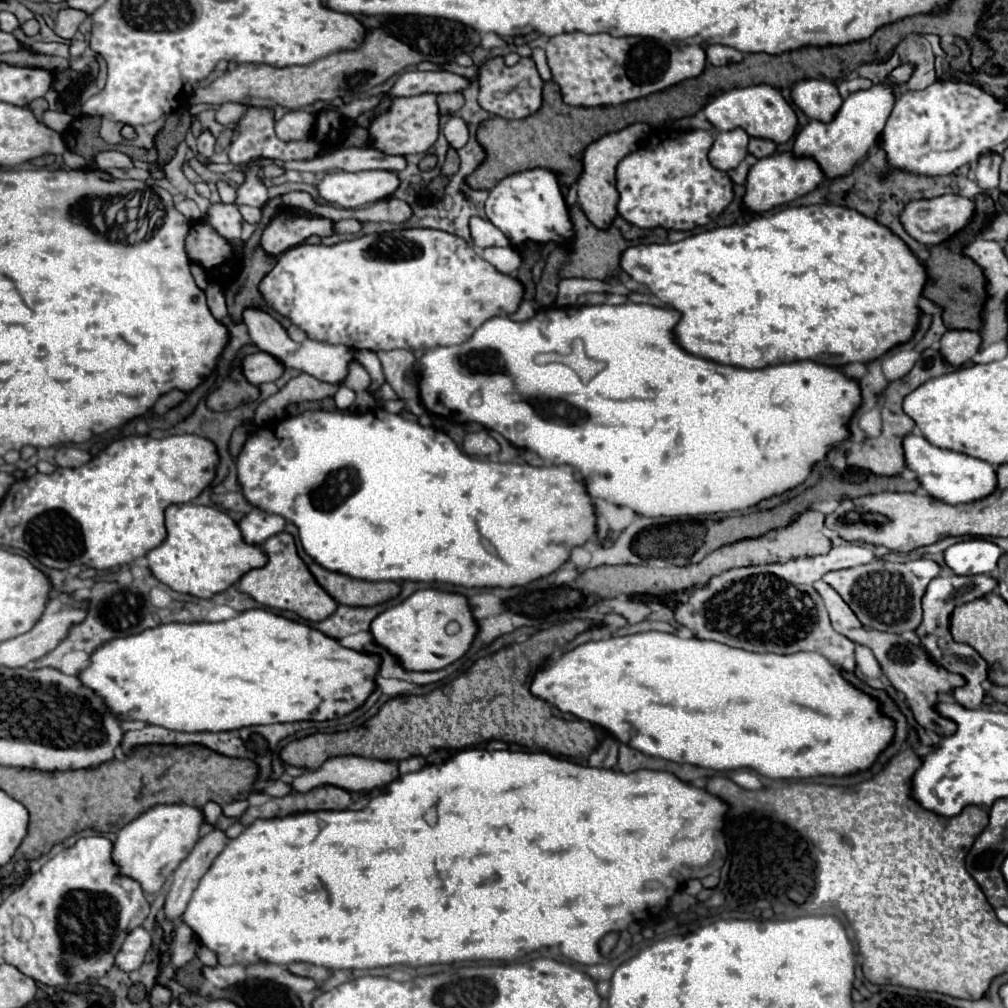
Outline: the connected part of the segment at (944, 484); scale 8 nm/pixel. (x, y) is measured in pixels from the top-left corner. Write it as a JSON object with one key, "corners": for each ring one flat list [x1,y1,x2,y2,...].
{"corners":[[908,434,904,438,904,456,906,466,918,474,922,488,928,490,932,498,938,498,946,504,964,504,982,500,982,496,990,496,998,488,996,470,992,464,972,456,964,456,960,452,932,446,922,434]]}

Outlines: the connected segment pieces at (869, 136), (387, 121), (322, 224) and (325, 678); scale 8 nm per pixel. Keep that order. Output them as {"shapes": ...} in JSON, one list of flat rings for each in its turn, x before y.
{"shapes":[[[902,64,898,66,892,74,890,74,890,80,886,84,880,84,880,86,872,86,870,90,860,90,860,92,854,92,850,94,840,112,836,114,836,118,828,124,824,122,818,122,818,120,810,120,796,136,794,140,794,156,796,158,812,158,818,162,820,170,824,172,824,176,828,180,836,180,836,178,842,178,842,176,848,176,856,164,860,164,868,150,874,146,874,142,878,140,880,132,884,130,884,124,892,112,892,106,894,106,894,94,892,94,892,88,890,84,896,82,896,84,904,84,912,74,912,66,910,64]],[[418,94,410,98,394,98,390,108,368,124,368,138,370,148,380,150,384,154,422,154,438,140,440,132,440,112,436,104,436,94]],[[284,208,270,220,266,230,262,232,260,246,268,256,280,256,282,252,302,244,312,234,320,238,336,234,334,220,322,216,310,218,298,214,294,208]],[[254,608,226,622,162,624,138,636,110,640,92,656,92,664,78,676,94,688,124,720,140,720,178,732,228,732,244,726,274,722,326,721,360,708,376,690,382,658,362,650,350,650,302,622]]]}

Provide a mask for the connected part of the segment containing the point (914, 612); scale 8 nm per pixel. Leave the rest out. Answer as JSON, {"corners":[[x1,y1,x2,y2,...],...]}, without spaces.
{"corners":[[928,558,910,560,904,564,874,560,866,566,828,572,822,580,828,582,844,598,844,602,854,610,862,624,874,630,902,634,908,630,916,630,922,624,922,598,926,594,928,584,938,574,940,564]]}

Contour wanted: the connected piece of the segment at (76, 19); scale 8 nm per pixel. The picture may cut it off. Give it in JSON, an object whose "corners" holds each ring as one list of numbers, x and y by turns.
{"corners":[[62,8,56,16,56,34,62,38,74,38,78,26,86,20,86,12,84,10,76,10,76,8]]}

